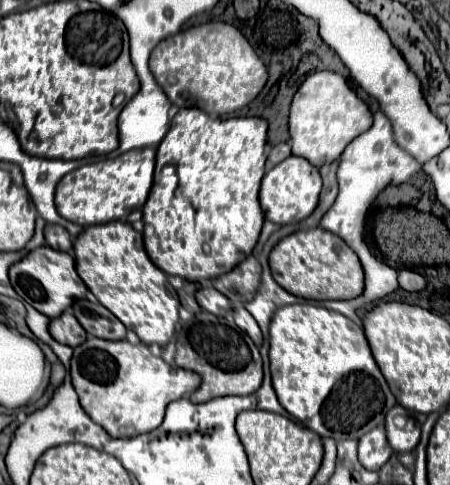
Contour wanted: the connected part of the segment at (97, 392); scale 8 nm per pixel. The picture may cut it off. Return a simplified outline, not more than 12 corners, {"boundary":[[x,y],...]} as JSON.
{"boundary":[[87,337],[71,381],[111,437],[163,423],[201,385],[145,343]]}

